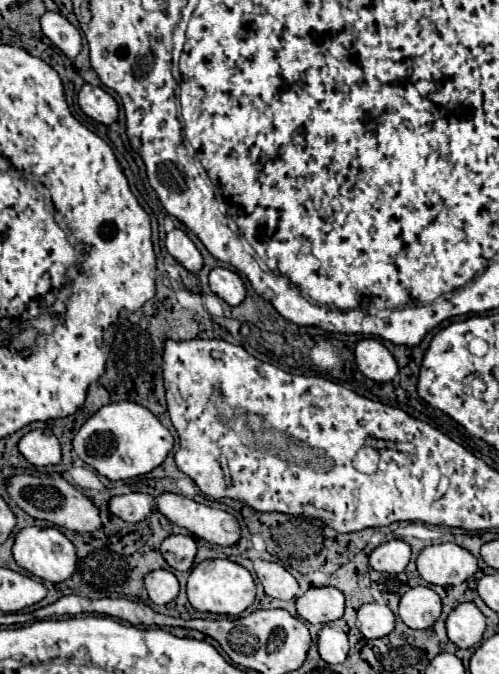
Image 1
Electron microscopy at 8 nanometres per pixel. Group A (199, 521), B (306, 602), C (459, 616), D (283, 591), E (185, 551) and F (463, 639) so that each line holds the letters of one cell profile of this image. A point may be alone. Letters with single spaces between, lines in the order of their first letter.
A
B
C F
D
E

